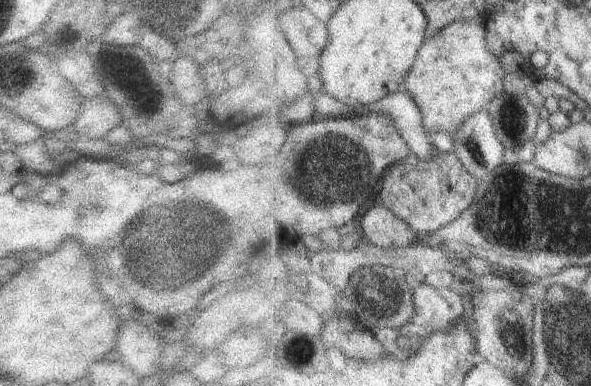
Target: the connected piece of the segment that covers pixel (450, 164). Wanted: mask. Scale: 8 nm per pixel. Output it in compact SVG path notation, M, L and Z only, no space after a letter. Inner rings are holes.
M436 148L434 157L428 159L428 161L421 159L417 165L404 161L393 165L387 170L381 182L380 203L392 209L398 217L410 222L410 225L418 233L436 233L436 231L456 221L465 211L472 207L474 201L477 200L480 184L480 180L464 167L464 163L456 153L453 151L443 152Z

